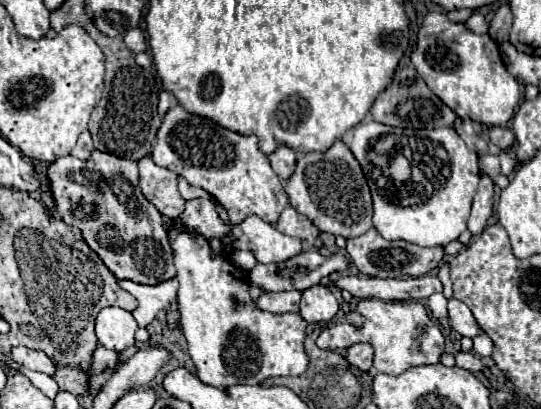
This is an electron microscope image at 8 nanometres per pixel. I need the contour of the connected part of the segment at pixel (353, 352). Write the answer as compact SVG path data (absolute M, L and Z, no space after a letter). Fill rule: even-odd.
M360 342L360 344L352 344L352 346L348 348L346 360L348 360L352 366L364 370L364 372L372 372L374 350L372 350L370 344L362 344L362 342Z

